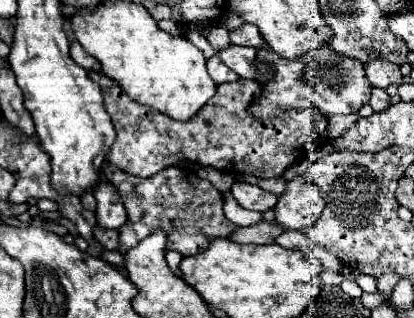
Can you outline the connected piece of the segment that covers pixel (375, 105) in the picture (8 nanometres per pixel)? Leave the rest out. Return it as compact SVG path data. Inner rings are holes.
M374 87L372 89L372 97L370 97L370 105L374 111L384 111L384 107L390 105L390 95L384 89Z

